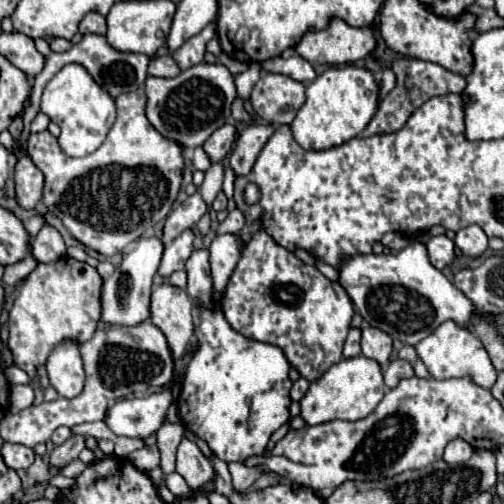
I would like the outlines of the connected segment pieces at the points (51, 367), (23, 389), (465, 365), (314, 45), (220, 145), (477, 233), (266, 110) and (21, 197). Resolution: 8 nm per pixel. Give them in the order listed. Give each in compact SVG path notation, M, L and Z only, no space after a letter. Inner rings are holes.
M72 339L58 343L46 361L50 385L60 397L78 397L84 389L84 369L80 359L80 345Z
M12 385L10 387L10 411L18 413L30 407L34 401L34 391L30 385Z
M444 321L442 325L438 325L424 341L416 343L414 349L434 379L450 379L450 377L468 375L474 379L476 385L480 385L484 389L492 389L492 385L496 383L496 369L484 349L482 341L470 329L464 329L464 327L456 325L454 321Z
M332 19L324 31L310 31L296 45L296 53L310 63L346 65L370 55L376 39L370 27L352 29L342 19Z
M222 125L220 129L216 129L216 133L212 133L212 137L208 137L208 141L204 143L204 151L208 153L210 161L222 161L230 151L232 151L232 143L236 139L236 127L234 125Z
M470 225L466 229L460 229L456 233L454 243L462 249L462 253L466 257L472 257L472 259L482 255L488 249L488 237L486 237L486 233L478 225Z
M262 73L252 89L250 103L254 111L272 125L288 125L304 105L306 87L292 77Z
M20 149L20 157L14 167L14 183L16 183L16 201L22 209L34 209L36 203L42 199L44 189L44 175L32 163L28 155Z

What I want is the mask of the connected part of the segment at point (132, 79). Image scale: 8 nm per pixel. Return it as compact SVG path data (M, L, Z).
M84 35L84 39L78 43L78 45L72 45L70 51L64 51L64 53L54 53L48 49L48 43L43 38L36 39L36 47L38 51L42 51L42 55L48 55L46 57L46 65L44 69L34 77L34 87L32 87L32 101L30 101L30 107L28 111L24 113L24 127L28 131L28 125L30 121L36 117L36 113L40 111L40 95L46 87L46 83L50 81L50 77L54 73L58 73L64 65L68 63L80 63L86 67L86 71L92 75L92 79L110 95L110 97L118 97L122 93L130 93L130 91L136 91L144 85L144 79L148 77L148 63L152 57L148 55L138 55L138 53L122 53L122 51L116 51L112 49L108 43L106 43L106 37L104 35Z

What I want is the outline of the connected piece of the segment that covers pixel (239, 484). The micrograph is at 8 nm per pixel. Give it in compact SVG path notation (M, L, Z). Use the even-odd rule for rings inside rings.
M230 462L228 465L228 471L232 475L232 483L236 487L236 491L246 491L250 489L250 485L262 475L262 471L266 469L264 465L256 465L256 467L244 467L240 462Z

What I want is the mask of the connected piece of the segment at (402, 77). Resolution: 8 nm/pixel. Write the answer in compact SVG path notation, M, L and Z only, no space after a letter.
M394 59L392 71L396 75L396 87L380 101L376 115L366 125L366 129L360 133L362 137L372 137L378 133L394 133L404 127L406 119L416 111L424 101L432 99L434 95L446 95L446 93L462 93L466 89L466 77L446 71L440 65L420 61L420 59Z

